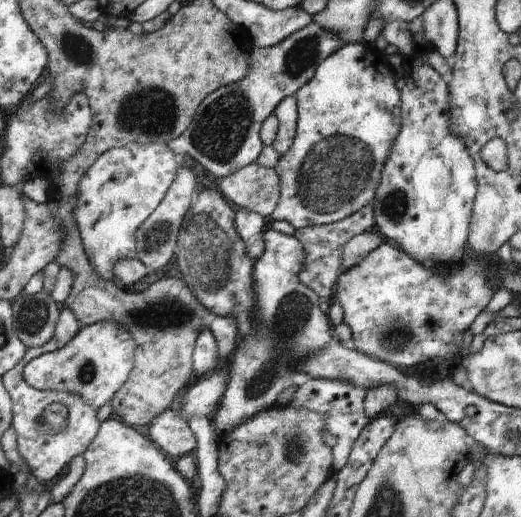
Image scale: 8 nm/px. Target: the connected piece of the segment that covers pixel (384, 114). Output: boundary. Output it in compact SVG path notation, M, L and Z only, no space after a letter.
M345 44L326 57L316 69L314 77L296 91L298 105L297 131L292 146L275 166L280 181L280 196L274 212L268 217L287 221L294 229L333 224L372 204L382 169L401 129L400 85L388 63L386 54L372 44Z

